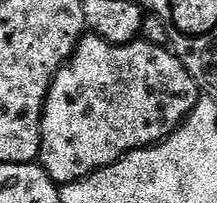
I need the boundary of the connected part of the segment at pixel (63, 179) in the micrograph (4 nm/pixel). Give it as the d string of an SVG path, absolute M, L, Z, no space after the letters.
M84 35L80 37L79 44L76 45L70 61L65 61L57 75L51 81L51 86L47 92L47 98L43 104L43 114L41 115L41 127L39 128L39 155L38 164L51 177L56 185L72 185L74 181L81 181L85 177L90 177L92 173L97 173L101 169L108 169L111 165L117 164L121 158L128 153L134 153L137 149L150 149L153 145L158 145L167 140L176 132L175 128L182 126L194 111L195 104L201 98L201 90L196 85L194 79L189 75L189 71L181 63L181 59L176 57L170 48L162 49L159 45L150 45L146 39L131 42L130 45L110 45L105 39L94 35Z

